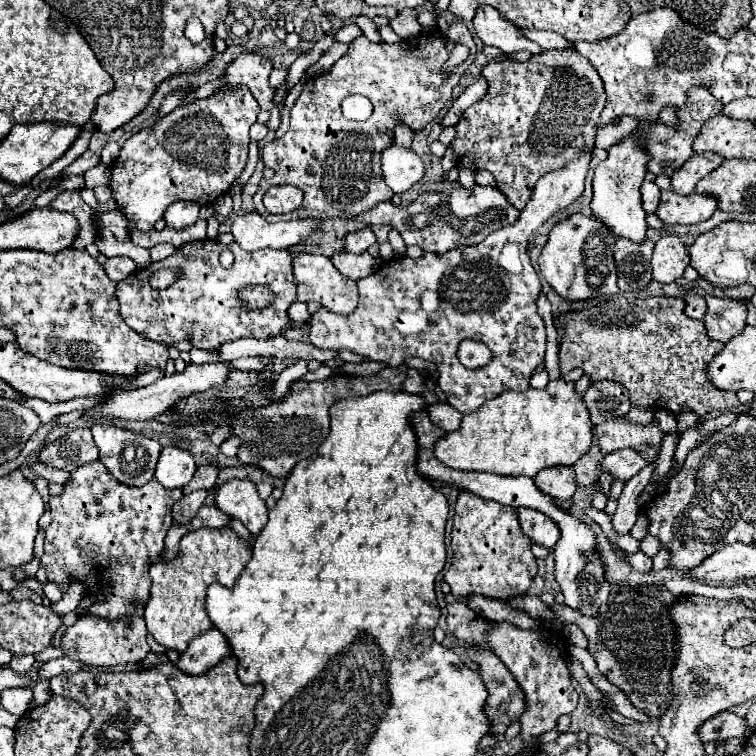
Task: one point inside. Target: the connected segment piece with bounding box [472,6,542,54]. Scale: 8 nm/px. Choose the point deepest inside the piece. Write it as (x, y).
(492, 29)

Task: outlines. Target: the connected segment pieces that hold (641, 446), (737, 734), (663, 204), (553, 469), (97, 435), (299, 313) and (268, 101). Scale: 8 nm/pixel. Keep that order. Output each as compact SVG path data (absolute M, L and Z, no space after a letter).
M612 416L594 428L602 452L616 452L622 448L636 450L650 464L660 456L664 432L658 420L648 424L632 424L626 416Z
M726 710L726 712L714 716L712 720L708 720L704 724L704 728L700 728L700 736L704 742L724 740L724 738L748 738L752 732L748 730L748 726L744 732L744 726L746 726L744 718Z
M658 176L654 180L662 192L660 206L656 210L658 218L666 224L698 224L702 220L708 220L716 208L718 198L712 194L676 194L670 186L668 176Z
M550 466L534 476L536 486L558 500L570 500L576 490L576 474L572 466Z
M96 424L92 426L92 436L96 446L100 448L100 460L108 468L108 472L126 486L144 486L154 478L154 468L160 456L162 446L156 440L150 440L138 432L122 430L112 424Z
M298 302L298 304L292 304L290 306L290 310L288 310L288 316L294 320L294 322L310 322L310 318L312 318L312 314L308 312L308 308L306 308L306 304L302 304L302 302Z
M258 54L238 56L226 68L226 82L224 82L222 88L244 84L244 86L250 88L250 92L258 100L260 108L270 110L272 108L272 98L274 98L274 90L268 84L270 70L272 70L272 64Z

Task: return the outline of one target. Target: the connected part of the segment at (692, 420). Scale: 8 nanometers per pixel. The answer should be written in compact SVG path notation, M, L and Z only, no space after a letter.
M684 408L682 412L676 414L676 422L678 422L678 430L680 432L688 430L690 426L700 426L700 418L694 412L690 412L688 408Z

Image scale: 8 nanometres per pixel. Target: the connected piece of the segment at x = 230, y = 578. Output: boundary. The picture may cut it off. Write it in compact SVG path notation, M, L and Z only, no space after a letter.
M200 528L192 530L180 540L180 550L172 562L154 562L150 566L150 578L152 578L152 592L150 600L144 610L144 620L148 626L148 632L154 636L158 644L164 648L174 648L178 652L184 652L194 636L200 636L212 628L212 622L206 614L206 588L212 582L220 582L227 588L232 588L236 580L242 574L244 566L250 560L250 544L240 540L230 528Z

